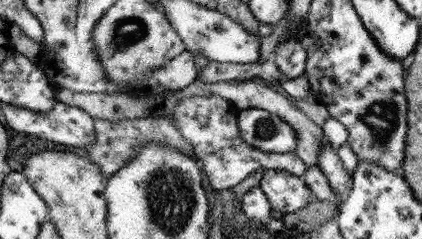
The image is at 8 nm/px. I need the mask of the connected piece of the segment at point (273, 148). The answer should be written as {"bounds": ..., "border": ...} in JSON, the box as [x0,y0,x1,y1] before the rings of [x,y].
{"bounds":[238,107,298,152],"border":[[[250,107],[238,114],[238,127],[242,139],[264,152],[296,152],[298,136],[294,128],[285,123],[277,114]]]}

